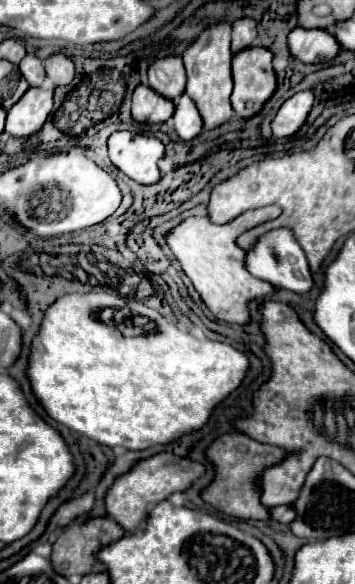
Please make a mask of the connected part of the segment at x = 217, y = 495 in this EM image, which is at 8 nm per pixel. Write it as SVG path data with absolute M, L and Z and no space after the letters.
M239 433L221 435L221 439L215 439L207 447L207 459L215 467L215 477L201 491L203 501L213 505L219 511L231 515L231 517L239 517L239 519L267 519L269 513L267 513L267 507L263 507L259 503L259 491L257 491L255 483L257 483L259 473L265 467L275 465L283 455L285 455L283 449L273 447L273 445L257 443L257 441L253 441L253 439L245 437L245 435L239 435Z

